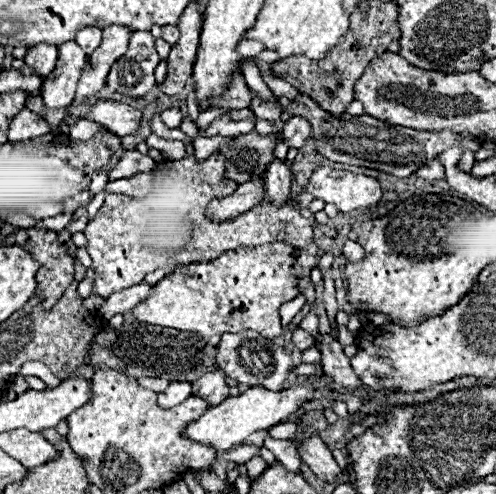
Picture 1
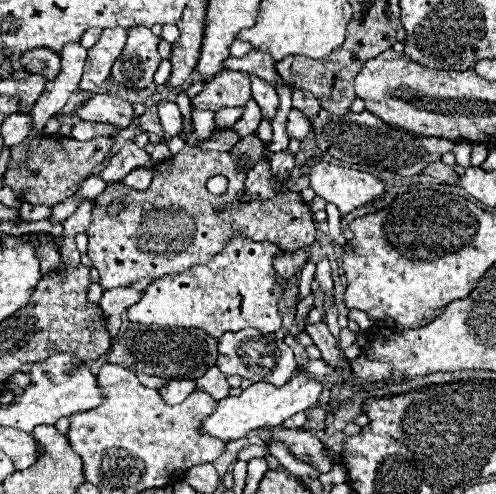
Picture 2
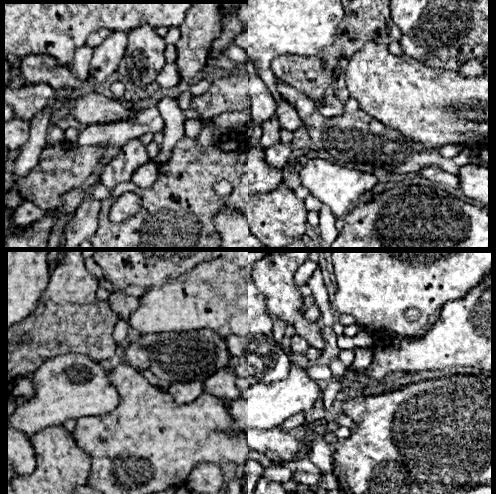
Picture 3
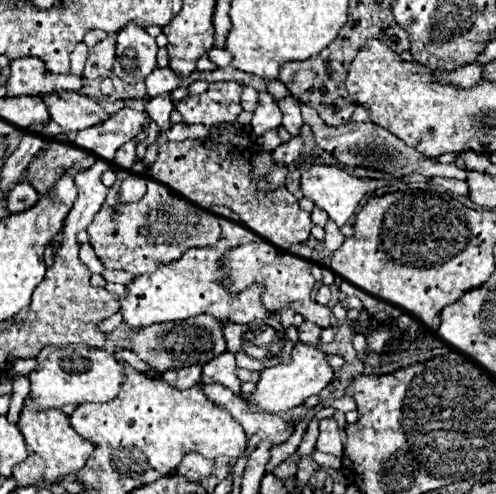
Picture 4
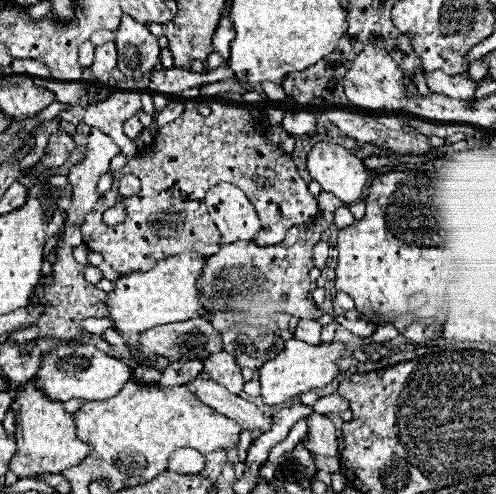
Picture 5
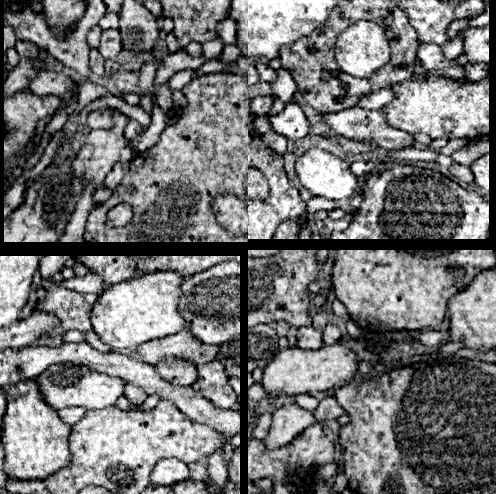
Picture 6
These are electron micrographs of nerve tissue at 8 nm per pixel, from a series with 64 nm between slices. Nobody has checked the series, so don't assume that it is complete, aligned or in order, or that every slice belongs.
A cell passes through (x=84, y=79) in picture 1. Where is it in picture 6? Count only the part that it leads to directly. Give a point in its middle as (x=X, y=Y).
(x=112, y=45)

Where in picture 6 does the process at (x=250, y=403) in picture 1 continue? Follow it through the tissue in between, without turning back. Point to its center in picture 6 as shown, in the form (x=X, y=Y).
(x=295, y=371)

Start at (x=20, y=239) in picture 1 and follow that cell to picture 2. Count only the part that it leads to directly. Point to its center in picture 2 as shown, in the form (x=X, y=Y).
(x=51, y=258)

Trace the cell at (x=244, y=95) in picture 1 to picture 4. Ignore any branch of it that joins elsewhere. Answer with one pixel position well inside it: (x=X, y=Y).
(x=188, y=177)

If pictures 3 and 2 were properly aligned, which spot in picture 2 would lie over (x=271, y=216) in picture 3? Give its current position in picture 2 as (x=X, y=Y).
(x=279, y=216)

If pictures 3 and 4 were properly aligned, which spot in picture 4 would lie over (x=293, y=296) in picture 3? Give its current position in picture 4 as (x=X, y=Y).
(x=304, y=283)

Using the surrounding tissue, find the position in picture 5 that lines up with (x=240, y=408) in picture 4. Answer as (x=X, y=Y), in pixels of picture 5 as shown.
(x=238, y=407)

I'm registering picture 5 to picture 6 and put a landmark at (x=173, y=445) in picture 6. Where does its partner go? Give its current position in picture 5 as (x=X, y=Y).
(x=182, y=432)

